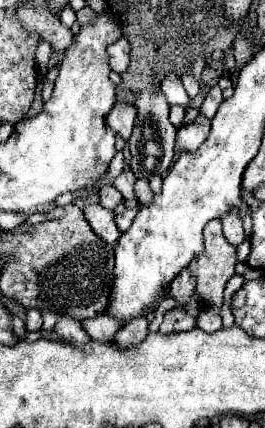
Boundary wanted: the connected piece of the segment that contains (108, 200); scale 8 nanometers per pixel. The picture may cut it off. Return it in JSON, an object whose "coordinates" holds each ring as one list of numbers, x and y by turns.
{"coordinates":[[107,184,107,186,103,186,99,190,99,200,101,200,101,206,103,208,113,210,119,202,123,202,123,196,121,196,121,192,113,184]]}

